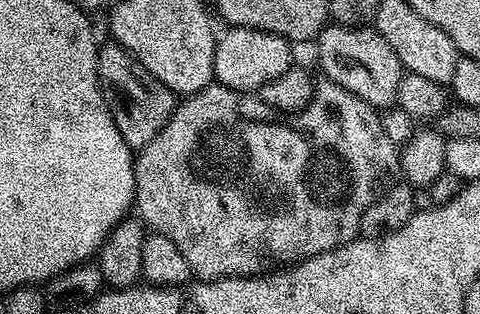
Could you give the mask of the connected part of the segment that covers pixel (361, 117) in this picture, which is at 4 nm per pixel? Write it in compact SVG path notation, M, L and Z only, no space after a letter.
M318 79L313 89L313 101L307 106L307 110L292 114L271 110L256 95L236 92L214 82L203 90L186 95L174 108L163 130L159 130L159 134L155 134L155 138L151 138L151 142L147 142L147 146L143 146L136 153L133 162L137 191L135 212L146 229L171 238L171 242L179 246L183 258L187 258L187 266L191 266L193 275L198 281L216 282L231 276L260 276L282 266L292 266L312 256L327 254L339 246L358 239L363 210L367 210L371 202L378 200L389 189L398 172L399 148L391 142L391 138L387 138L383 130L381 112L333 80Z

